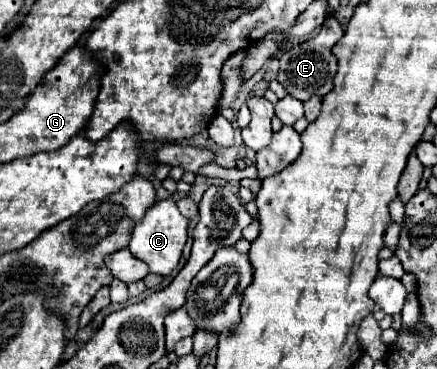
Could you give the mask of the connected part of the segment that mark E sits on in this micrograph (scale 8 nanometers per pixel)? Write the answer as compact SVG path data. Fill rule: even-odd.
M327 17L327 21L323 23L321 31L315 37L283 51L277 81L289 91L289 95L293 95L301 101L307 101L311 95L323 97L325 93L329 93L333 89L333 77L337 73L337 57L333 55L331 49L341 37L343 37L343 29L341 29L339 21L335 17Z

